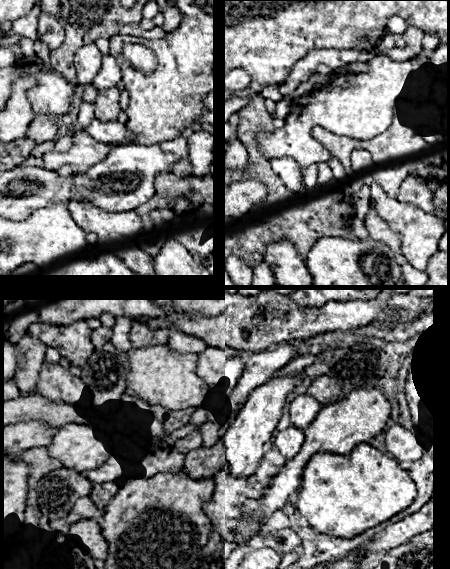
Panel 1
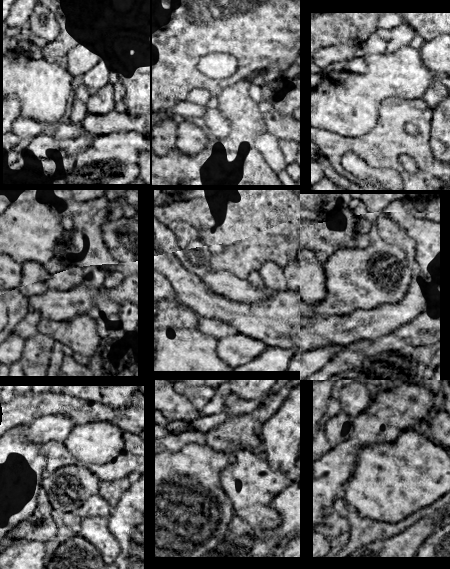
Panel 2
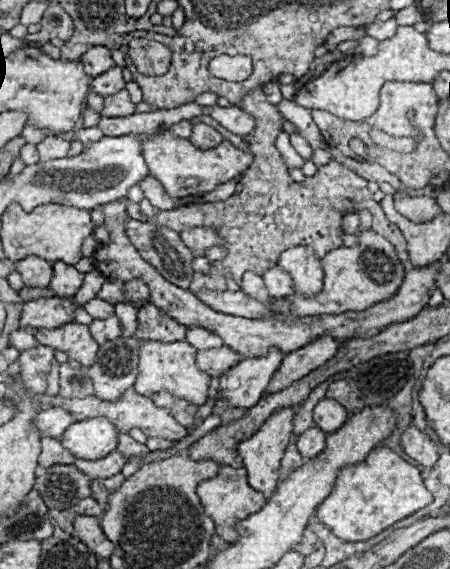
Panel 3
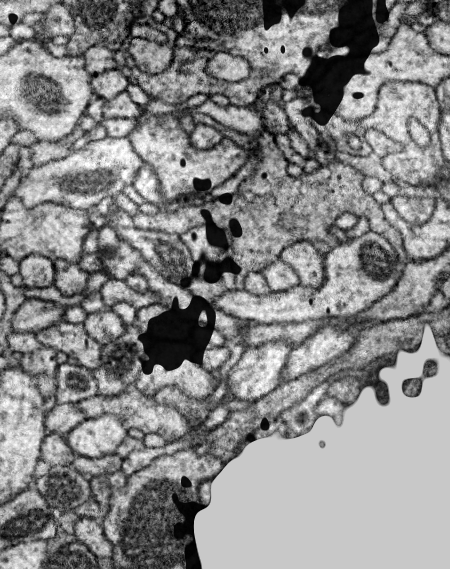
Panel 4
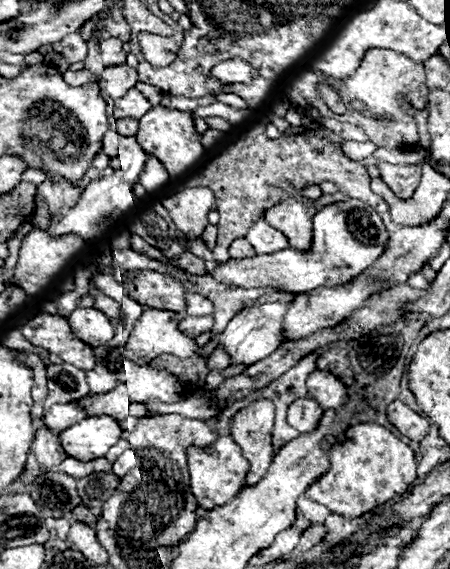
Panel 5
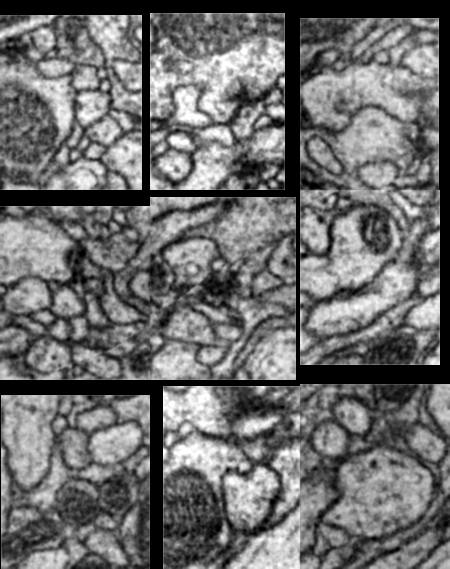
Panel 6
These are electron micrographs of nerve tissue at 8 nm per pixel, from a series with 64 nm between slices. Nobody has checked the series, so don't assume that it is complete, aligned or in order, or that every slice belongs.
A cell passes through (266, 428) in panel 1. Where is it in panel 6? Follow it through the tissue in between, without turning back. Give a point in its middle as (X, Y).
(289, 458)

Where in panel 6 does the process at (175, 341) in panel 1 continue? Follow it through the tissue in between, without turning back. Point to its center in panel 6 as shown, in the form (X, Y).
(225, 333)

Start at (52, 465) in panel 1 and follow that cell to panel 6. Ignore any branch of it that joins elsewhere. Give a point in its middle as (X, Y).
(74, 444)

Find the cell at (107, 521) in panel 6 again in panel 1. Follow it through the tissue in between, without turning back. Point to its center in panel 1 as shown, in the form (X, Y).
(84, 508)

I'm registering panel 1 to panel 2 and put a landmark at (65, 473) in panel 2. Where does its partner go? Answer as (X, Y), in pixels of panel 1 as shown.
(56, 477)

